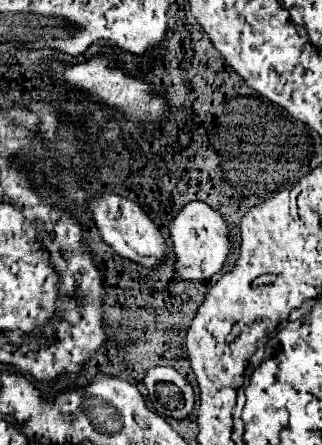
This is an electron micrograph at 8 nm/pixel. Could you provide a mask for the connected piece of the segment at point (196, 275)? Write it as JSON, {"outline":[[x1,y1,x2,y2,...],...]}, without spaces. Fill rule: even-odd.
{"outline":[[189,202,177,214,177,218,171,222,171,238,177,254,175,268,183,278,191,280,209,280,213,274,217,274,223,268,231,248,225,218,205,202]]}

